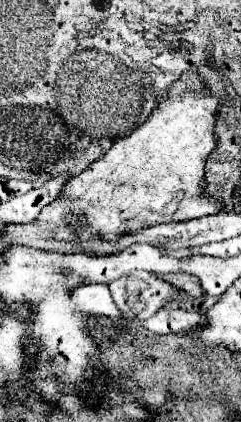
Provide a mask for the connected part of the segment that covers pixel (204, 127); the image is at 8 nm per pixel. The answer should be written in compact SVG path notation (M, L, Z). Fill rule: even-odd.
M197 69L183 73L141 127L129 137L119 139L101 159L91 163L81 175L73 177L63 189L65 197L45 207L37 221L19 225L19 243L45 251L79 253L81 249L73 245L67 233L63 233L65 213L85 215L87 227L83 227L83 231L107 239L135 233L157 223L187 221L221 213L223 201L215 201L215 197L207 195L205 183L205 163L217 147L215 123L219 109L221 99L213 97L201 73ZM53 227L57 227L59 233L51 239L49 231Z

